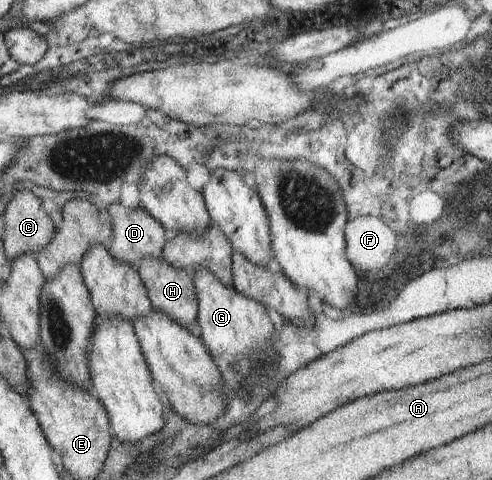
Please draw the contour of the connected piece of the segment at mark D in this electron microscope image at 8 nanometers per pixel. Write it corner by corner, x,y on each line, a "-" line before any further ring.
121,202
112,203
107,210
113,223
111,224
112,237
105,247
114,259
120,259
120,261
132,265
134,271
137,271
140,258
154,257
154,259
158,259
158,257
162,257
162,249
168,241
169,233
148,211
142,207
136,207
136,211
130,211

